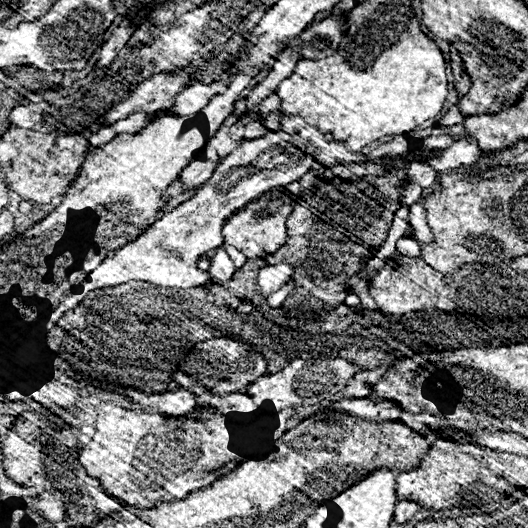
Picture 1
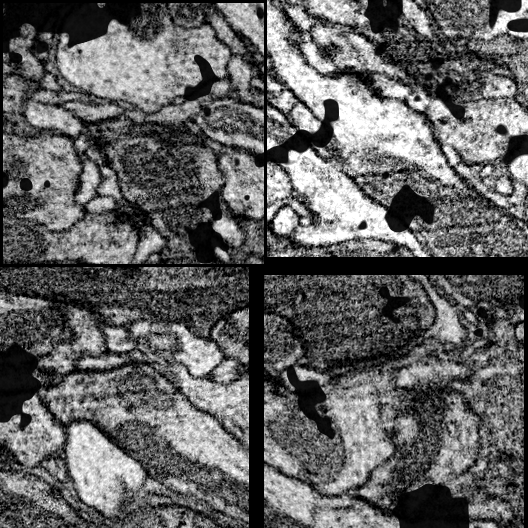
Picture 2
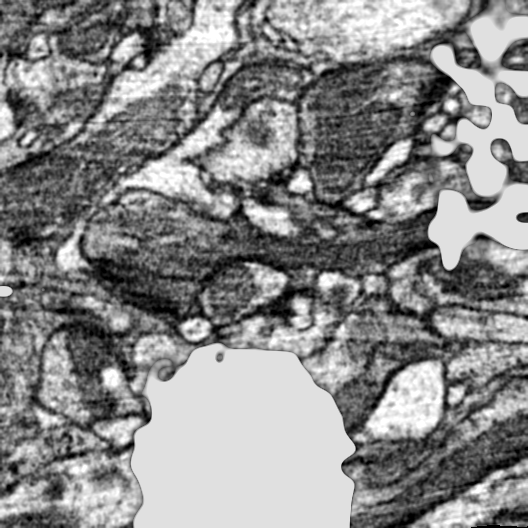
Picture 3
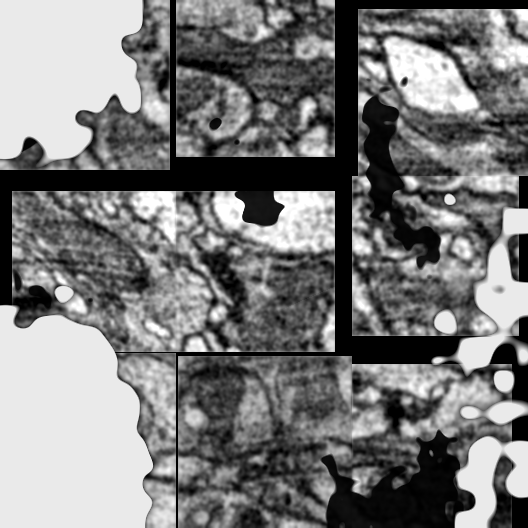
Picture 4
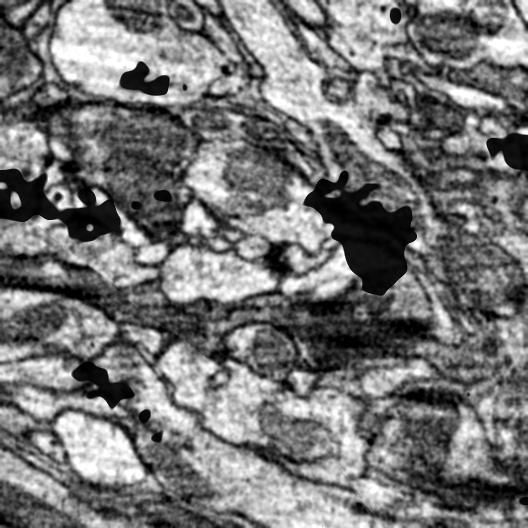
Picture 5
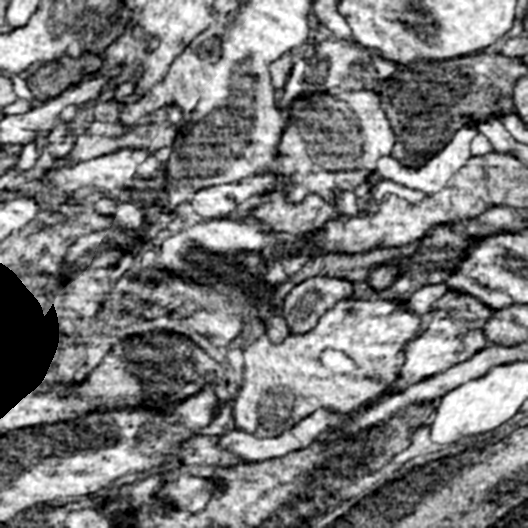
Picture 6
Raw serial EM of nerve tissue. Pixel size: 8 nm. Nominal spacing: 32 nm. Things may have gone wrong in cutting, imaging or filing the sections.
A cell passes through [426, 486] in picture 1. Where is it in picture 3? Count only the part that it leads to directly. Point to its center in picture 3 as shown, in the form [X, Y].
[480, 361]

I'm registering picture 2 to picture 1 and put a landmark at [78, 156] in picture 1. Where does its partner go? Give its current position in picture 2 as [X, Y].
[439, 120]

